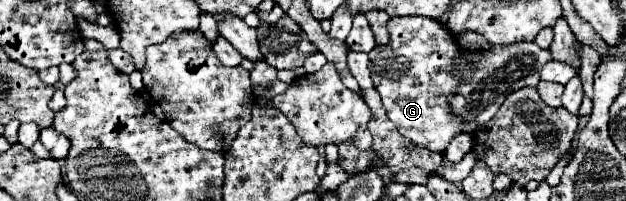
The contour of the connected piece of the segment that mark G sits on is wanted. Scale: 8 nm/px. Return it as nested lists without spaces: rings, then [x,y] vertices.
[[[390,17],[390,43],[376,45],[370,51],[370,73],[376,91],[382,97],[390,121],[415,145],[444,151],[448,143],[462,133],[462,117],[452,113],[448,97],[458,89],[462,77],[454,75],[454,59],[460,49],[454,37],[440,21],[426,17]]]

